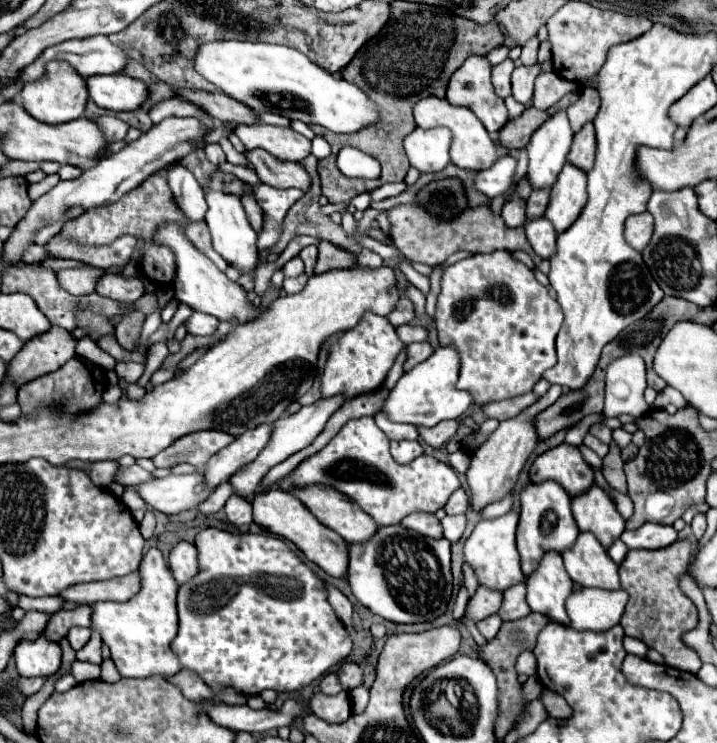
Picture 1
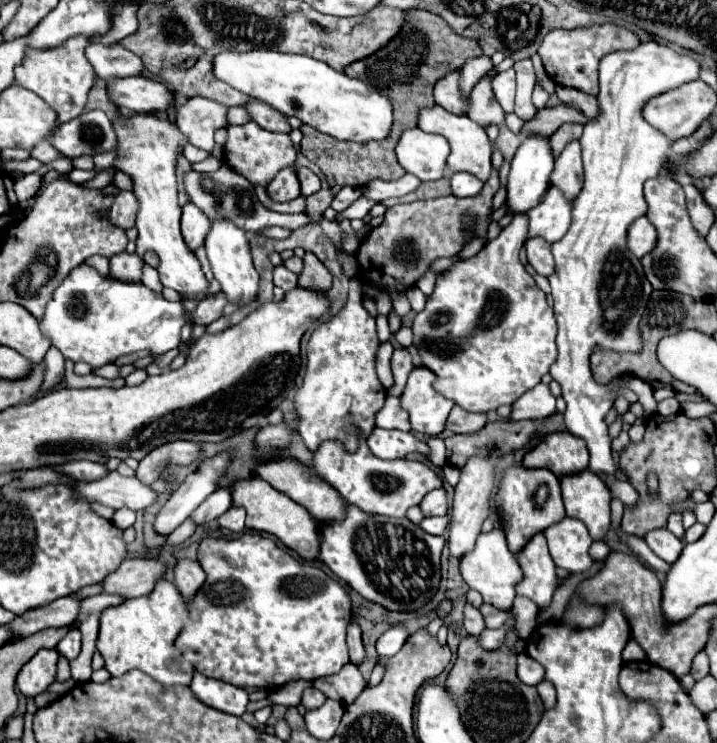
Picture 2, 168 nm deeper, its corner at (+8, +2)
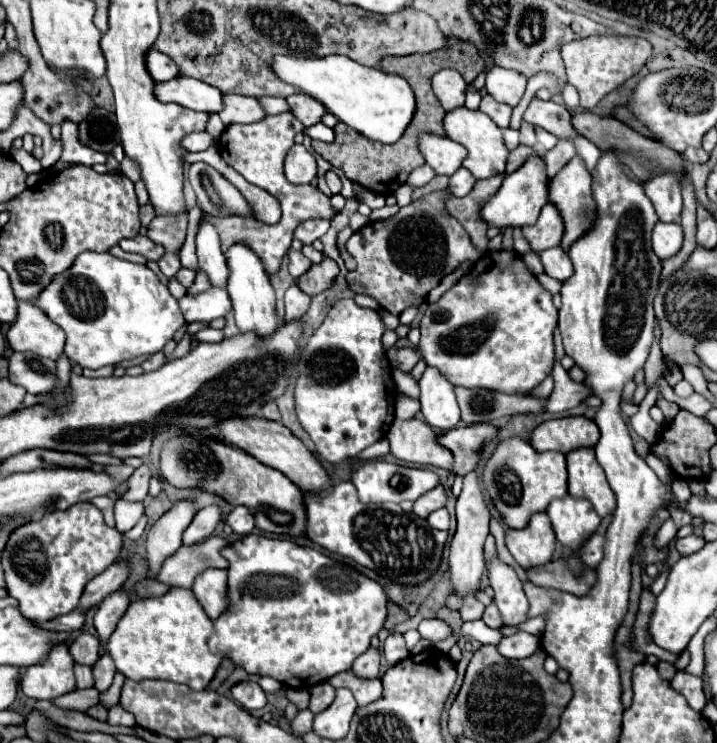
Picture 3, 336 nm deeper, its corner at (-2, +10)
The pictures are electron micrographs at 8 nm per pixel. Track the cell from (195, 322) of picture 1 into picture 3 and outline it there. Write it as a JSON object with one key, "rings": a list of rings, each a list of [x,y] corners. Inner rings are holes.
{"rings":[[[84,251],[76,257],[74,265],[64,273],[56,275],[52,283],[34,299],[34,303],[48,313],[48,317],[60,325],[66,333],[66,355],[72,363],[80,367],[98,369],[104,365],[118,365],[126,359],[140,355],[152,355],[164,349],[164,345],[174,337],[174,333],[184,327],[184,315],[178,301],[168,291],[164,283],[146,265],[128,263],[112,257],[110,253]]]}

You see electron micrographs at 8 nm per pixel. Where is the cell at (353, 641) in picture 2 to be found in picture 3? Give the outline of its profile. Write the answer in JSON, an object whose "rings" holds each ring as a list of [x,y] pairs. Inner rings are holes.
{"rings":[[[368,647],[368,651],[362,653],[352,665],[358,677],[380,677],[378,667],[380,667],[380,651],[376,647]]]}

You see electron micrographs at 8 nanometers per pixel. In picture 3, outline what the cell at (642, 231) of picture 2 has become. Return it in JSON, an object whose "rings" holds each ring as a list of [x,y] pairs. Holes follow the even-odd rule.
{"rings":[[[658,221],[652,229],[652,249],[664,261],[676,255],[682,247],[682,227],[678,223]]]}

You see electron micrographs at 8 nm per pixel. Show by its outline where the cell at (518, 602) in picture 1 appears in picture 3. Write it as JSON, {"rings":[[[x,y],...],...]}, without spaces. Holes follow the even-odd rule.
{"rings":[[[492,601],[492,603],[486,607],[482,621],[484,621],[488,627],[492,627],[492,629],[496,629],[496,627],[502,627],[502,621],[500,621],[500,611],[496,609],[494,601]]]}

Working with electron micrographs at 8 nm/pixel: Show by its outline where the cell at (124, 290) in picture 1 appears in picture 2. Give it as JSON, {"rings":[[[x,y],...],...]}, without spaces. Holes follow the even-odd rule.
{"rings":[[[118,253],[110,257],[110,275],[120,281],[140,281],[144,261],[136,253]]]}

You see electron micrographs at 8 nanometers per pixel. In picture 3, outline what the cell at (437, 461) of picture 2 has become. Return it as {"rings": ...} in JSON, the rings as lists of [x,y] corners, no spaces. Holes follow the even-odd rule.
{"rings":[[[394,419],[386,437],[390,441],[390,453],[394,457],[410,463],[436,465],[446,469],[450,477],[454,477],[452,451],[440,445],[438,435],[428,423],[420,419],[408,419],[408,421]]]}

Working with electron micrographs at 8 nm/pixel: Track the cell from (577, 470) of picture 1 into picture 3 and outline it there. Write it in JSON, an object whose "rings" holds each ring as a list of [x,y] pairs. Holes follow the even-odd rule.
{"rings":[[[562,417],[540,423],[530,439],[536,451],[558,451],[568,455],[580,447],[594,447],[598,441],[598,427],[586,417]]]}

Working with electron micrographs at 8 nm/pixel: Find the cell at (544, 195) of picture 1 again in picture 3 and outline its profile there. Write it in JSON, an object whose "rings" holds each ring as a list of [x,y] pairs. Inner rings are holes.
{"rings":[[[514,249],[488,251],[476,261],[470,273],[458,279],[436,303],[428,303],[420,321],[422,339],[418,351],[430,367],[436,367],[456,387],[528,393],[552,371],[556,327],[558,309],[552,303],[552,293],[530,273],[522,257]]]}

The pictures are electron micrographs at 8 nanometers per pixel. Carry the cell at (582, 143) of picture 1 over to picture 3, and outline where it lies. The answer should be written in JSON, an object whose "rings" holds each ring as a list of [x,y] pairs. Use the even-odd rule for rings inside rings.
{"rings":[[[576,155],[572,157],[560,173],[554,175],[554,179],[550,179],[550,185],[548,185],[548,199],[560,209],[562,217],[564,217],[564,239],[562,239],[562,247],[568,251],[568,247],[584,233],[588,231],[588,227],[592,227],[594,223],[594,217],[596,217],[596,205],[594,205],[594,199],[592,199],[592,191],[590,191],[590,185],[592,185],[592,177],[584,165],[584,161]]]}

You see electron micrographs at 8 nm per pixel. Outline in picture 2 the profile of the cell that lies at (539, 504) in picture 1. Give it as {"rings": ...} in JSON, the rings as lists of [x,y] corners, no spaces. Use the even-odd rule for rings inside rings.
{"rings":[[[522,465],[508,467],[500,479],[494,503],[504,523],[502,529],[512,553],[518,553],[534,533],[540,533],[552,523],[566,517],[560,495],[560,481],[548,469],[524,469]]]}

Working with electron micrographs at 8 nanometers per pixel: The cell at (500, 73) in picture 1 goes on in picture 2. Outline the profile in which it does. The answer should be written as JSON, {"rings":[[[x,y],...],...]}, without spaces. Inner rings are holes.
{"rings":[[[484,77],[476,83],[476,87],[470,93],[470,107],[466,113],[472,121],[476,121],[482,127],[504,123],[502,107],[494,101],[494,93],[490,93],[490,81],[492,77]]]}

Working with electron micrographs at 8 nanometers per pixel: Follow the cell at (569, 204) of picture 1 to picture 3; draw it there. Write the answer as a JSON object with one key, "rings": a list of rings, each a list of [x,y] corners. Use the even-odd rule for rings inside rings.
{"rings":[[[546,203],[540,211],[538,221],[534,225],[522,227],[522,233],[530,241],[532,251],[536,251],[536,253],[560,245],[560,241],[564,237],[564,221],[562,221],[556,205]]]}

